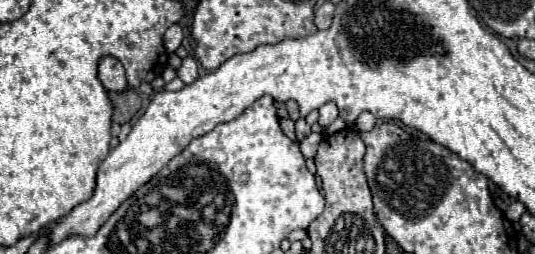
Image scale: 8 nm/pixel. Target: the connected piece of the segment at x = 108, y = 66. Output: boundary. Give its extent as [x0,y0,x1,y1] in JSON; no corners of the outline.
[99,56,127,92]

